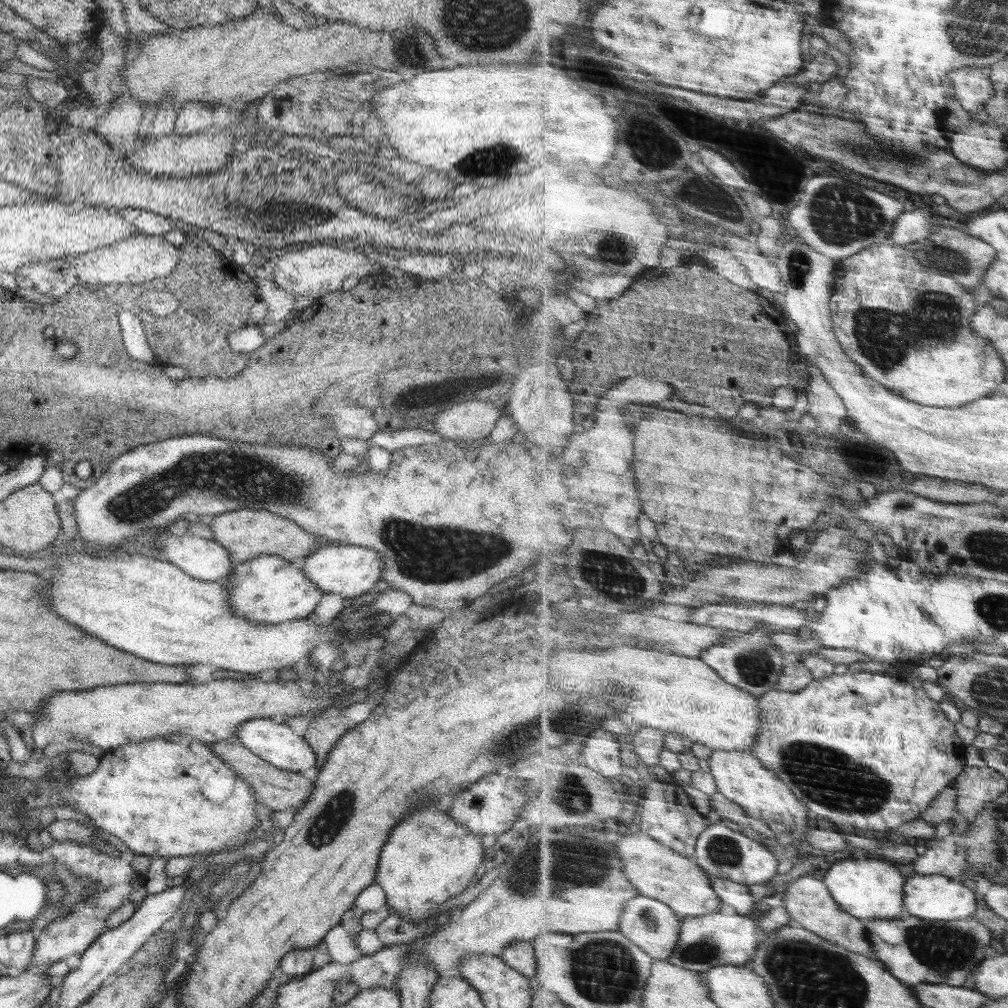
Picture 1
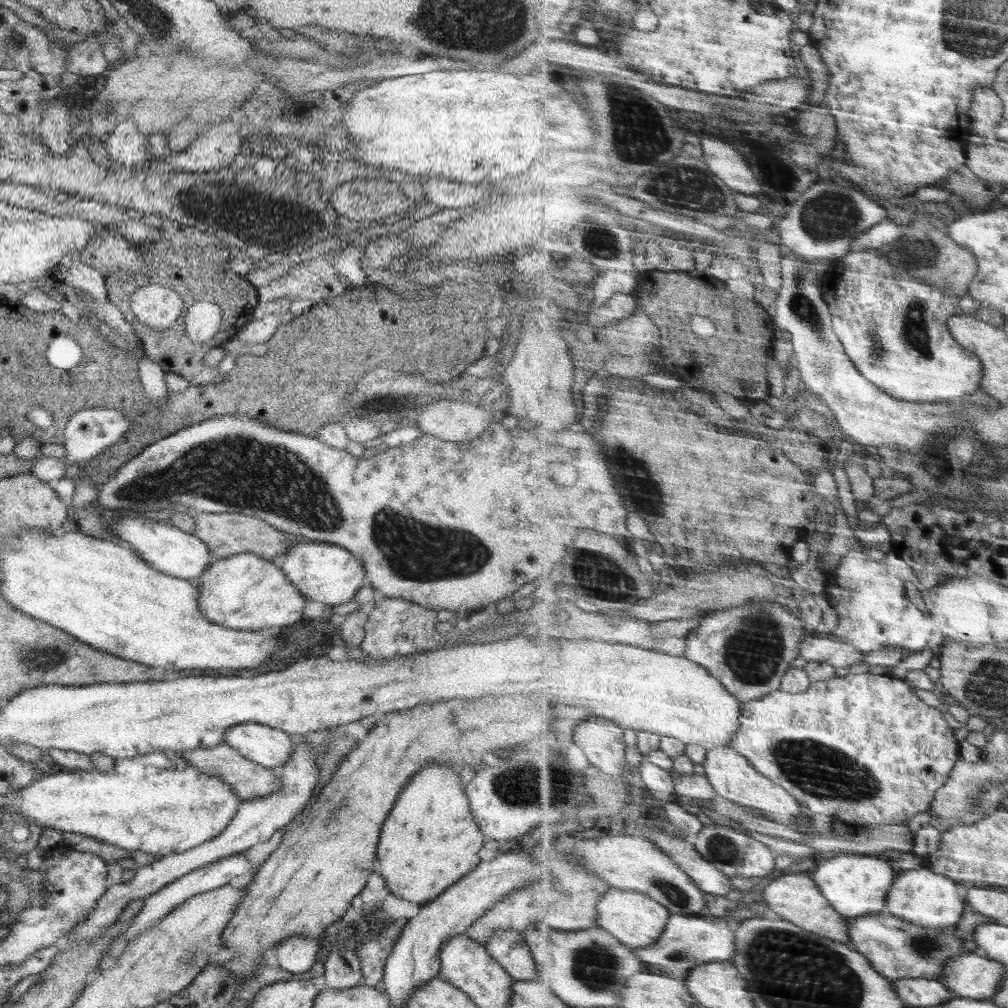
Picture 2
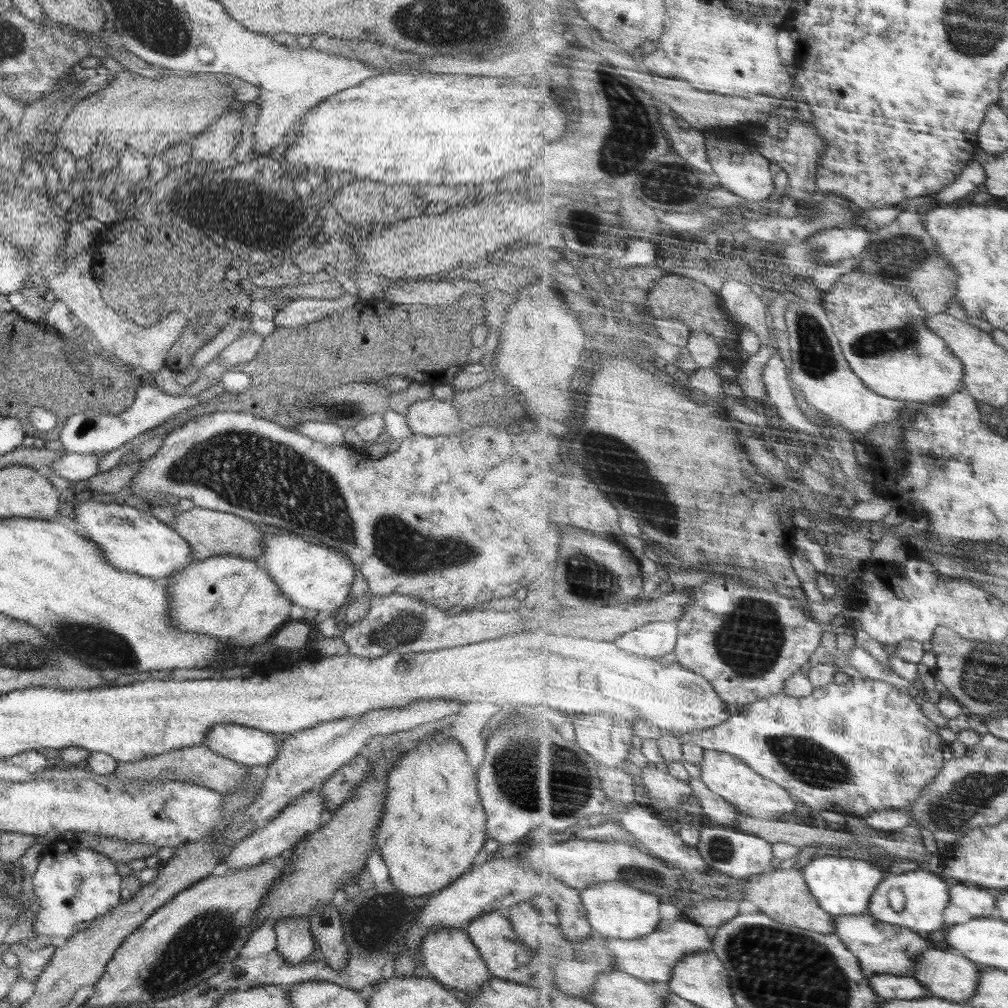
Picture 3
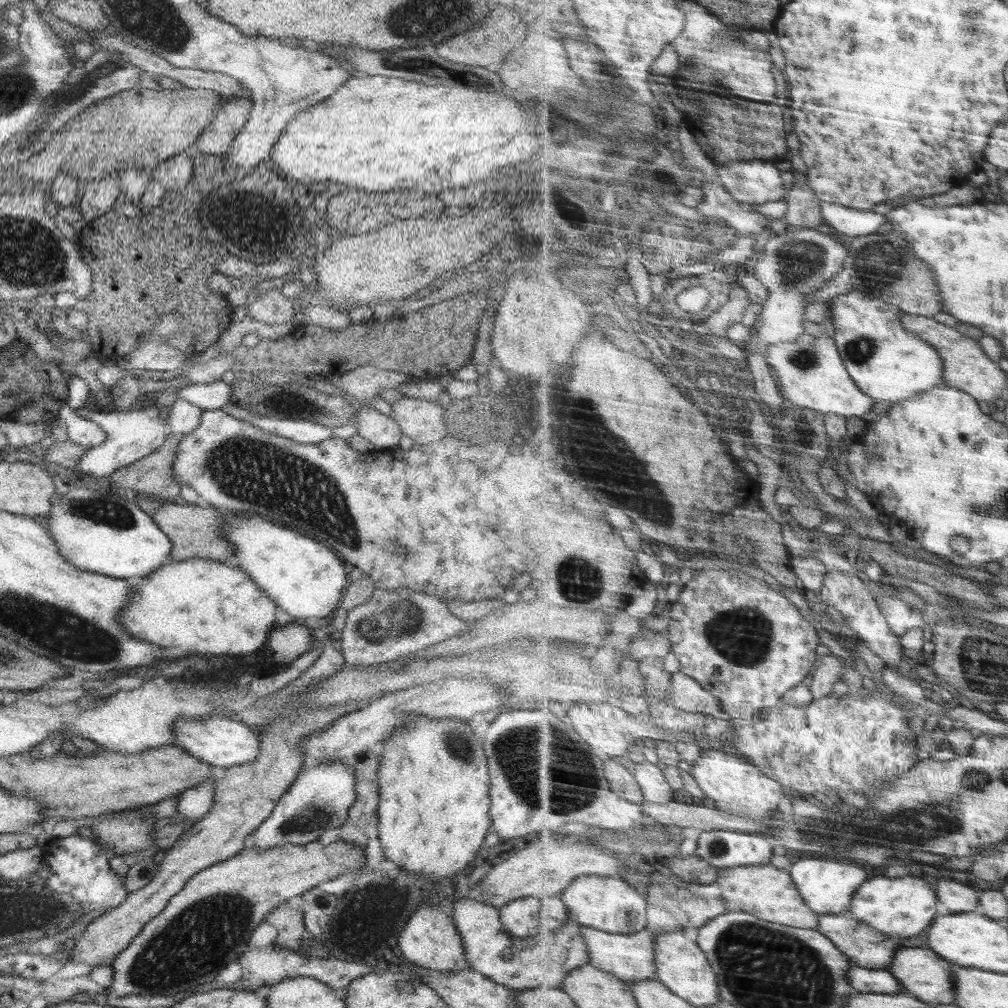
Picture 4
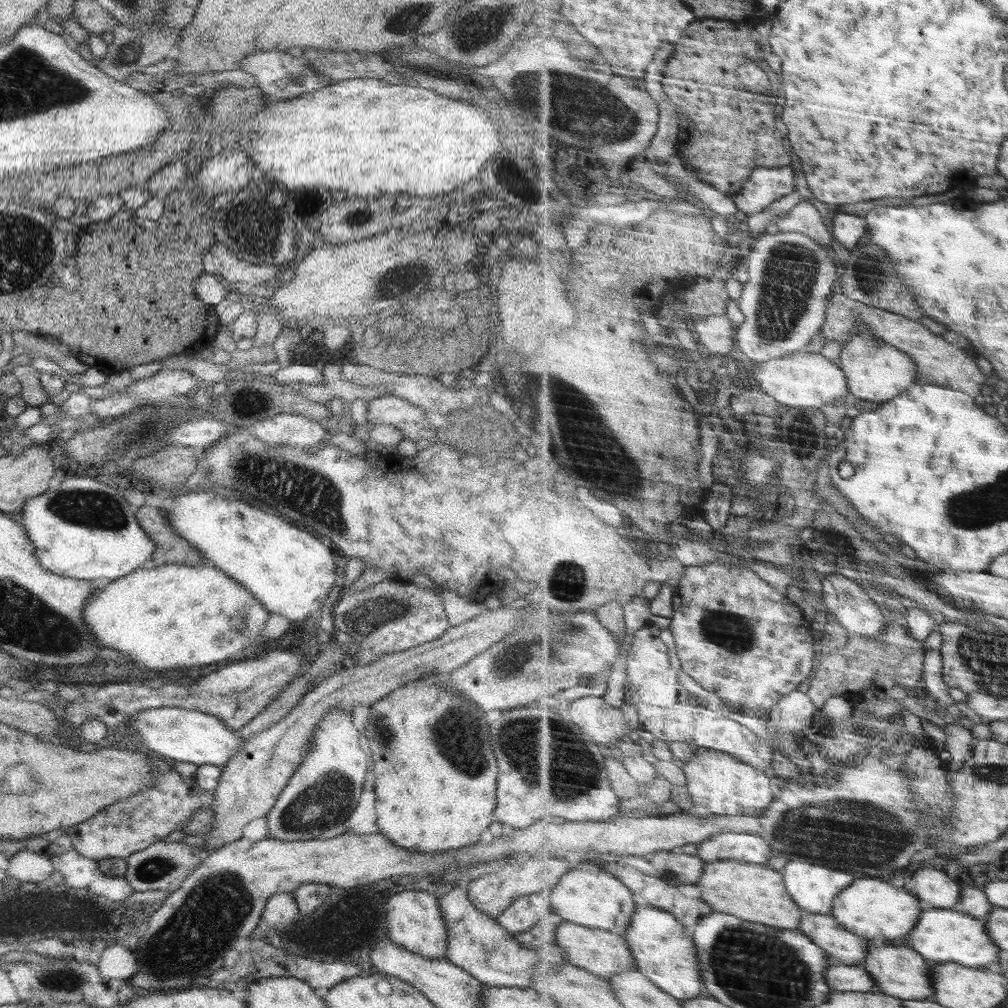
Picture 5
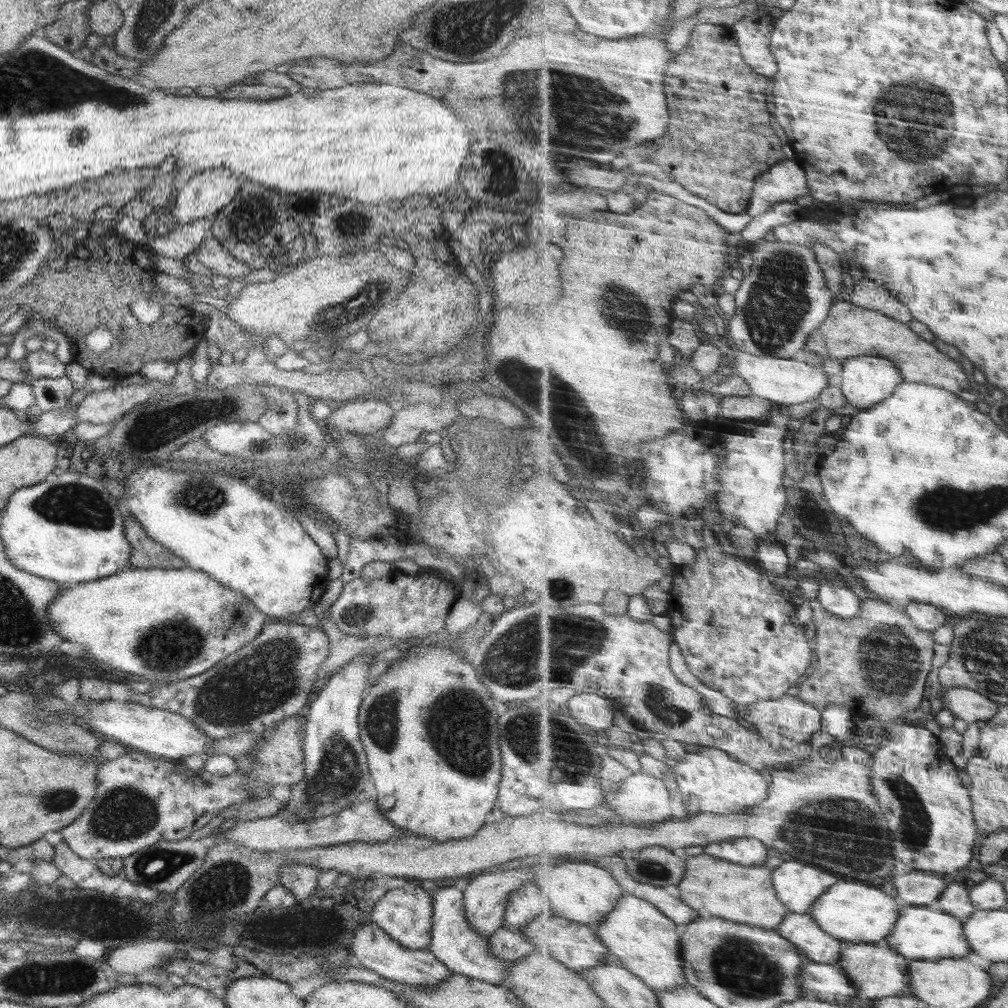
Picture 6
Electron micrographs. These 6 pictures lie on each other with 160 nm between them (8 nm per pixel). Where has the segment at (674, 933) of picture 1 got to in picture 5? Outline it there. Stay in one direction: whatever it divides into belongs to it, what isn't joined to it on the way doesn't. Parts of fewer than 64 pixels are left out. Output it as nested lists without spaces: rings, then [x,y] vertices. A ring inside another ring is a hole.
[[[572,869],[561,880],[554,892],[544,892],[545,899],[553,899],[554,908],[566,921],[587,927],[603,928],[624,934],[632,924],[639,905],[633,890],[621,878],[606,870]]]

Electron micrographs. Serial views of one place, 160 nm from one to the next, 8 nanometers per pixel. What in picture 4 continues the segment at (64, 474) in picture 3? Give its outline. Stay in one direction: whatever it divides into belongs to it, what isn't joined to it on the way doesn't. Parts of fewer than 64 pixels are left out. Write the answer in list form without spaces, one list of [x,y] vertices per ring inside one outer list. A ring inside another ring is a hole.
[[[177,398],[164,413],[155,406],[151,406],[150,410],[146,410],[146,412],[140,412],[134,408],[128,411],[113,411],[110,413],[88,412],[82,407],[76,409],[76,415],[99,424],[103,432],[105,432],[106,440],[98,446],[87,449],[77,466],[74,466],[70,473],[74,479],[80,476],[81,473],[88,473],[96,478],[108,477],[115,470],[160,449],[168,436],[175,436],[180,440],[185,434],[194,432],[197,425],[200,424],[203,412],[199,407],[181,398]]]

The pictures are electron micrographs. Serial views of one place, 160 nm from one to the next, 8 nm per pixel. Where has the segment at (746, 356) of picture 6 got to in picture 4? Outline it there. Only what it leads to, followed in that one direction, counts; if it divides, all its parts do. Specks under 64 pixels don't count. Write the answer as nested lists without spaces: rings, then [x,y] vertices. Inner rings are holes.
[[[824,329],[820,337],[805,334],[796,342],[781,342],[772,346],[768,352],[769,364],[777,372],[777,380],[786,401],[825,413],[838,413],[842,416],[868,414],[878,399],[866,394],[850,374],[842,358],[835,337],[832,339]]]

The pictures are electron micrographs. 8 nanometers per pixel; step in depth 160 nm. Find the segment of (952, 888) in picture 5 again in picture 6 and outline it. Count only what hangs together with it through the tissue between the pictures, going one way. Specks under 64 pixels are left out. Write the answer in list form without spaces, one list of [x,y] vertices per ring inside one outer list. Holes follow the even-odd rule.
[[[912,870],[906,876],[898,876],[894,878],[895,886],[897,887],[898,897],[902,902],[908,905],[916,906],[931,906],[933,902],[936,902],[941,894],[946,892],[948,886],[951,885],[951,881],[948,878],[944,878],[943,874],[916,871]]]

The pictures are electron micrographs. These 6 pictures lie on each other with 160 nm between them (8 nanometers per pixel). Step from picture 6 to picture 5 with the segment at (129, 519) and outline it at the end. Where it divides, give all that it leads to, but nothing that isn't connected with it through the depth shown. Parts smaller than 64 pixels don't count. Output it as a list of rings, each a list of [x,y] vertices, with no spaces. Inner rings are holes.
[[[141,506],[136,510],[138,524],[155,542],[155,551],[150,565],[186,564],[195,566],[205,564],[203,556],[187,540],[179,538],[167,519],[164,507]]]

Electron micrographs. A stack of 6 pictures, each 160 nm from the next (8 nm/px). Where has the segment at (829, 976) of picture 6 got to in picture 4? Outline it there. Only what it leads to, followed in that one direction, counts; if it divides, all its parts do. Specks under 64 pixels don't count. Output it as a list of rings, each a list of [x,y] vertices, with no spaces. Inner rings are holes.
[[[853,966],[849,970],[849,979],[858,993],[894,994],[904,993],[905,988],[888,968],[871,969]]]

